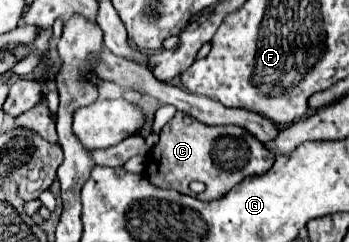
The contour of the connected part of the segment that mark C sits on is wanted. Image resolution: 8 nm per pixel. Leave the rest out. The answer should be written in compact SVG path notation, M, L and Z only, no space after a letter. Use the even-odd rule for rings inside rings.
M175 112L175 116L163 126L161 140L149 152L147 178L167 190L177 190L181 194L195 196L199 200L219 200L233 186L237 186L247 176L257 176L267 172L275 162L275 154L265 148L255 136L251 136L241 126L209 126L185 112ZM201 180L207 190L195 194L189 190L189 182Z

